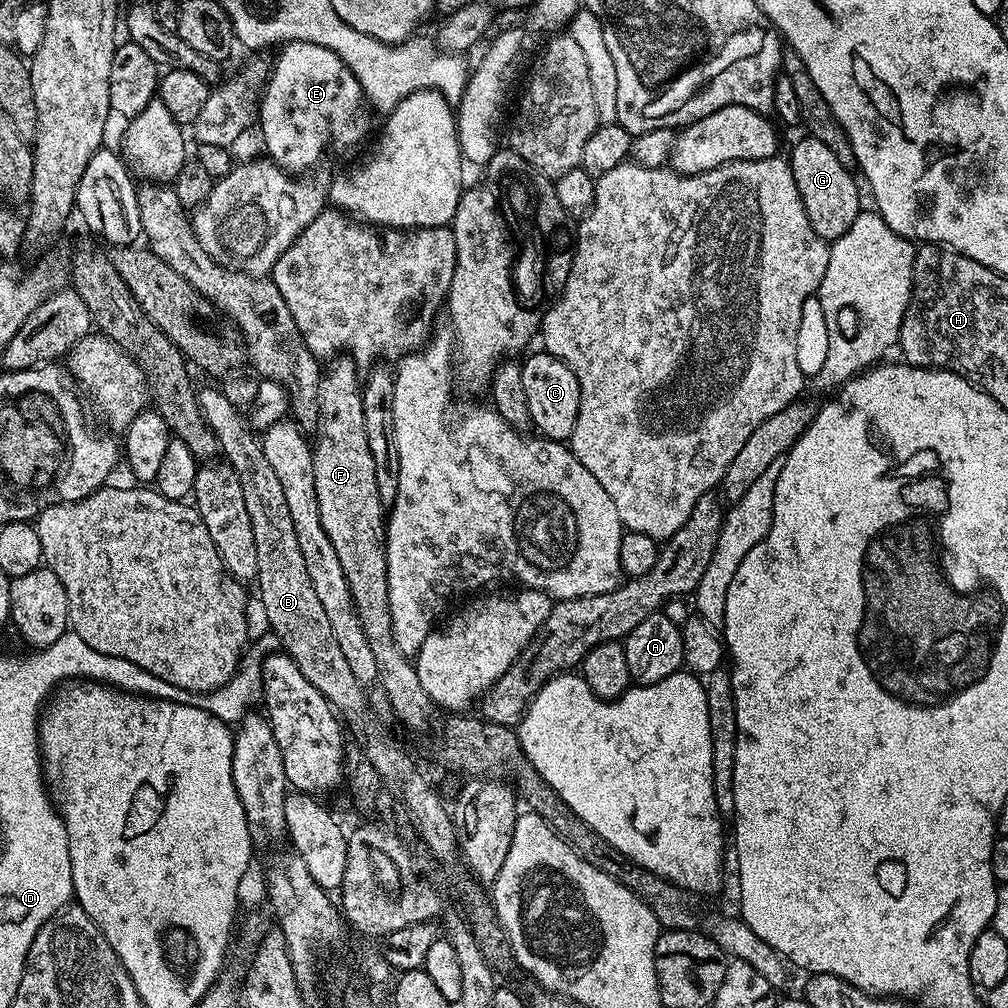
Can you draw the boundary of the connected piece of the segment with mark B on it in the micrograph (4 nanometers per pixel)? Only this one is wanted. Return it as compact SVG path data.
M201 387L198 399L202 414L220 443L220 456L232 466L242 484L243 501L250 514L258 552L254 584L260 587L260 604L265 618L272 623L269 624L271 631L276 633L283 651L292 657L298 670L306 674L306 682L313 684L345 721L366 723L370 720L366 689L354 678L326 619L326 610L322 610L322 602L318 602L318 594L314 594L314 586L310 586L310 574L306 574L306 561L298 547L298 534L294 534L286 494L282 491L282 482L278 482L278 474L274 474L274 466L266 459L263 439L248 429L245 413L232 404L219 387Z

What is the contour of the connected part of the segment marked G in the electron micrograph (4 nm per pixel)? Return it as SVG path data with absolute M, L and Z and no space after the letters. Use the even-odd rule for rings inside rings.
M804 134L792 148L790 163L794 182L798 186L798 194L802 194L802 202L814 226L814 232L826 241L837 240L854 226L854 218L862 211L860 204L860 188L857 177L851 176L849 165L838 162L838 154L830 150L830 146L818 142L818 138Z

